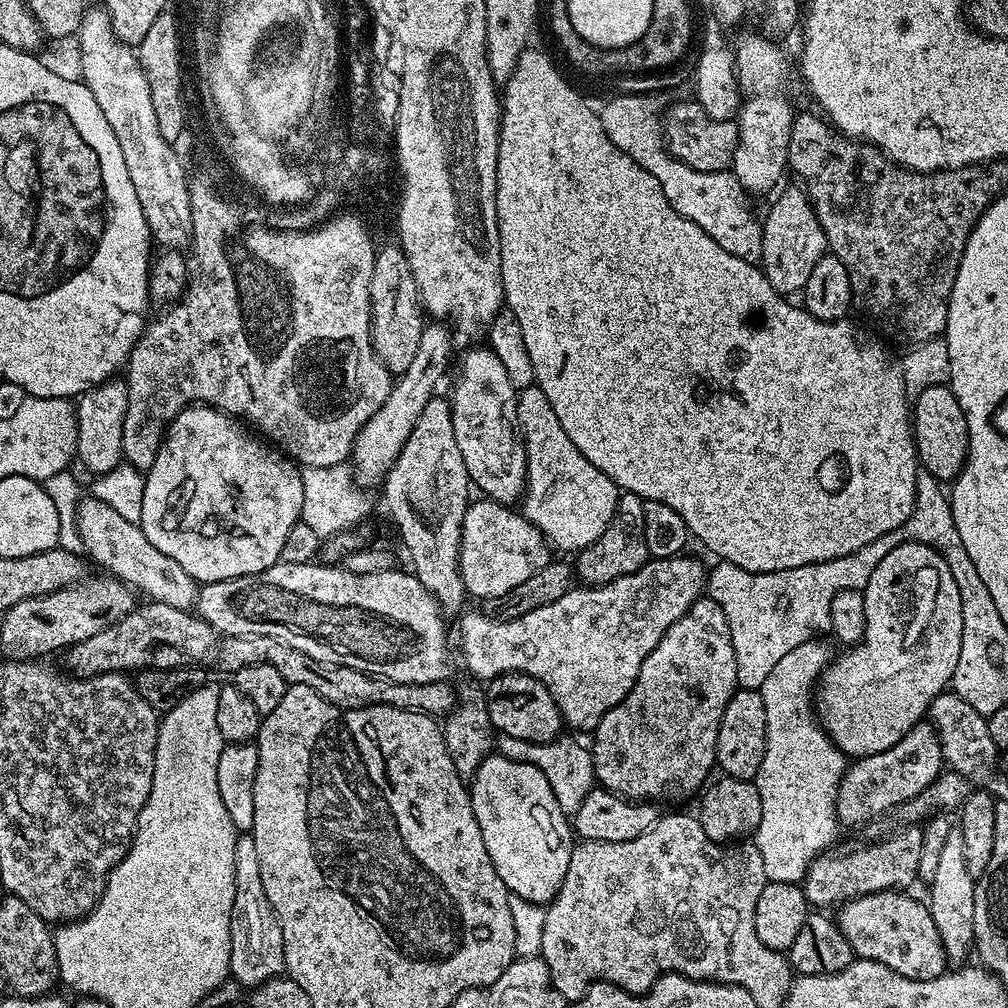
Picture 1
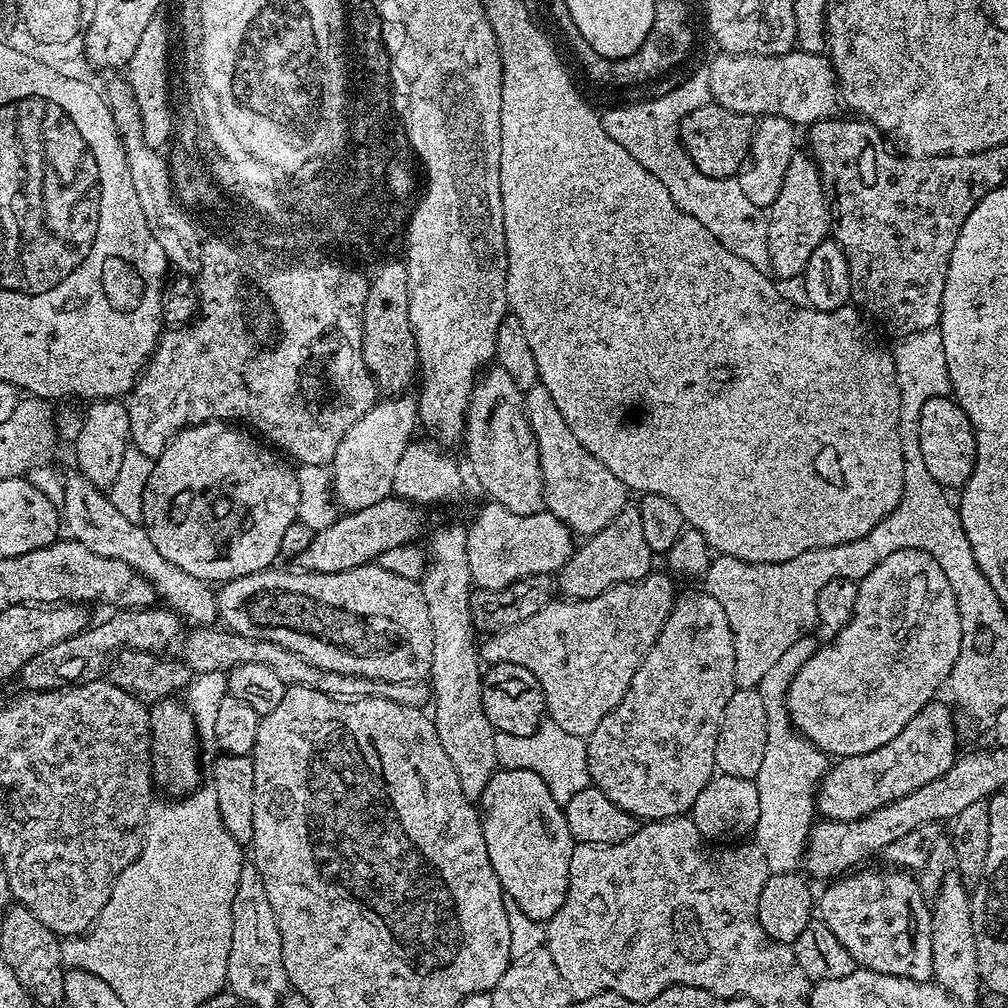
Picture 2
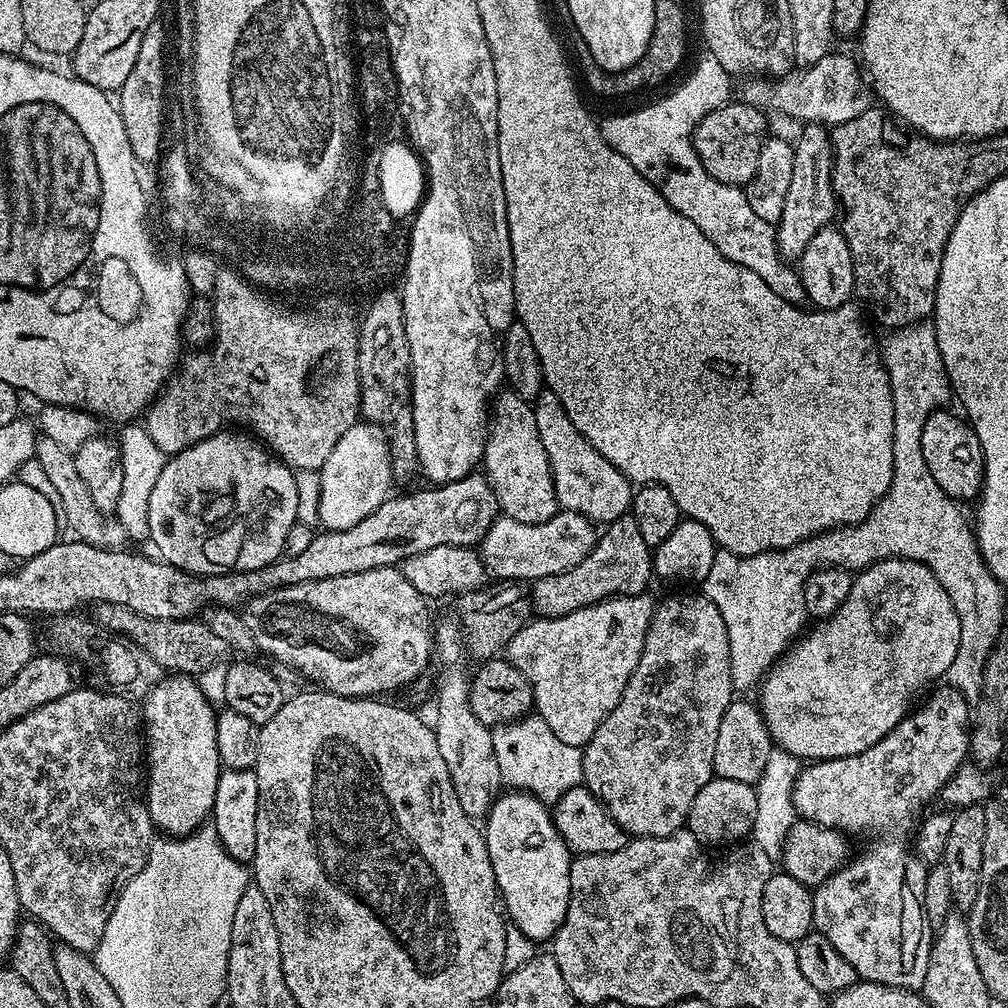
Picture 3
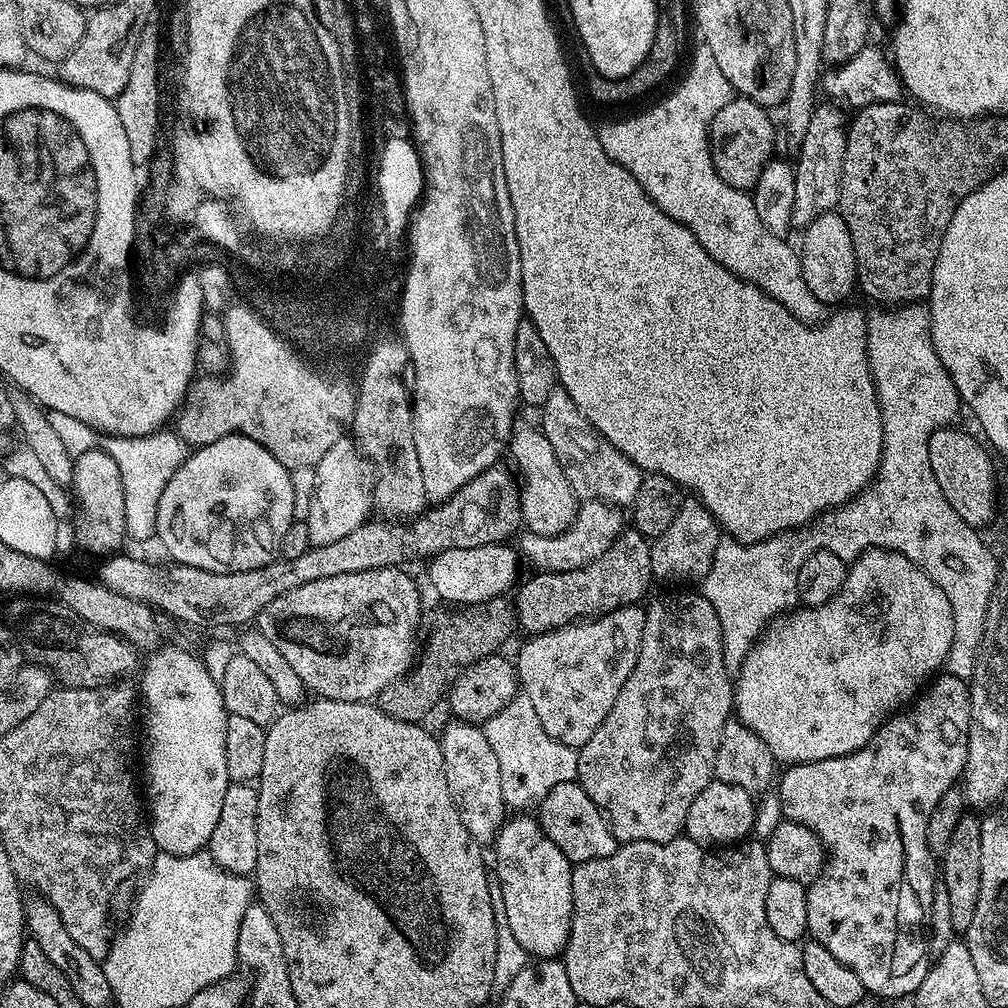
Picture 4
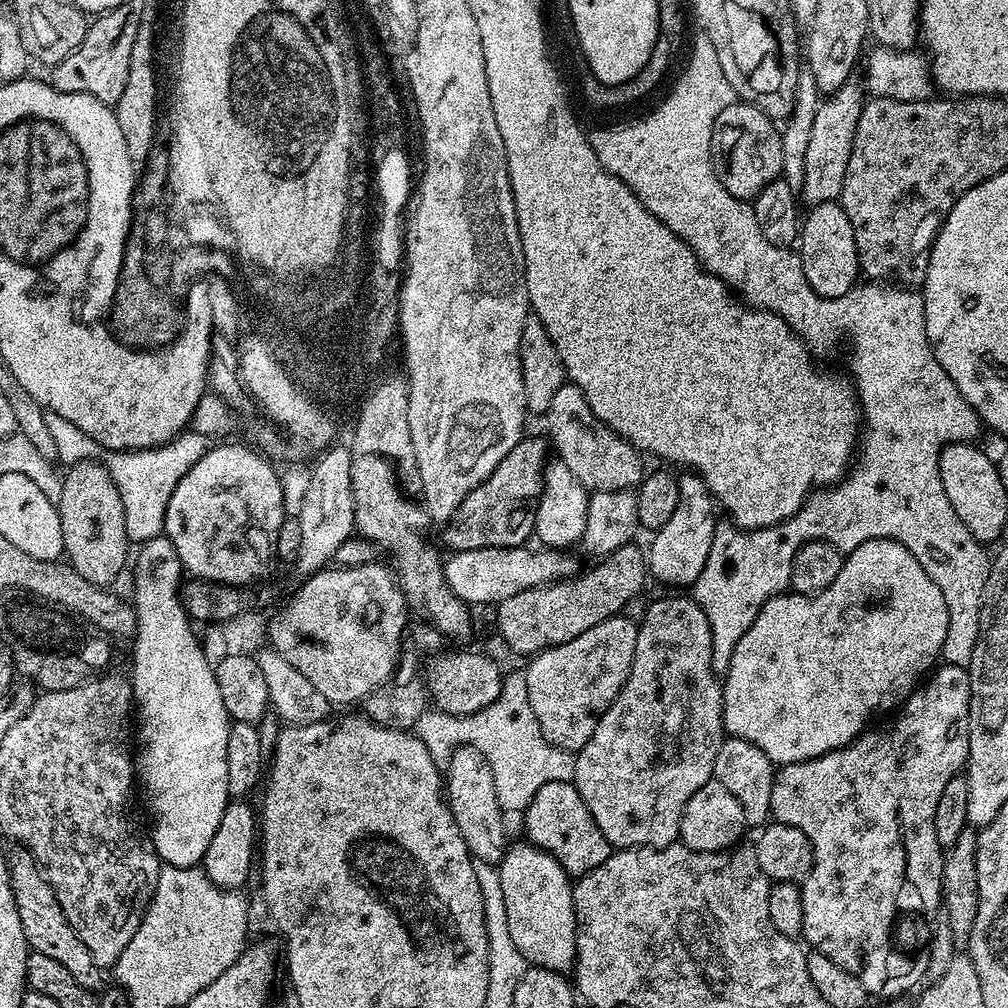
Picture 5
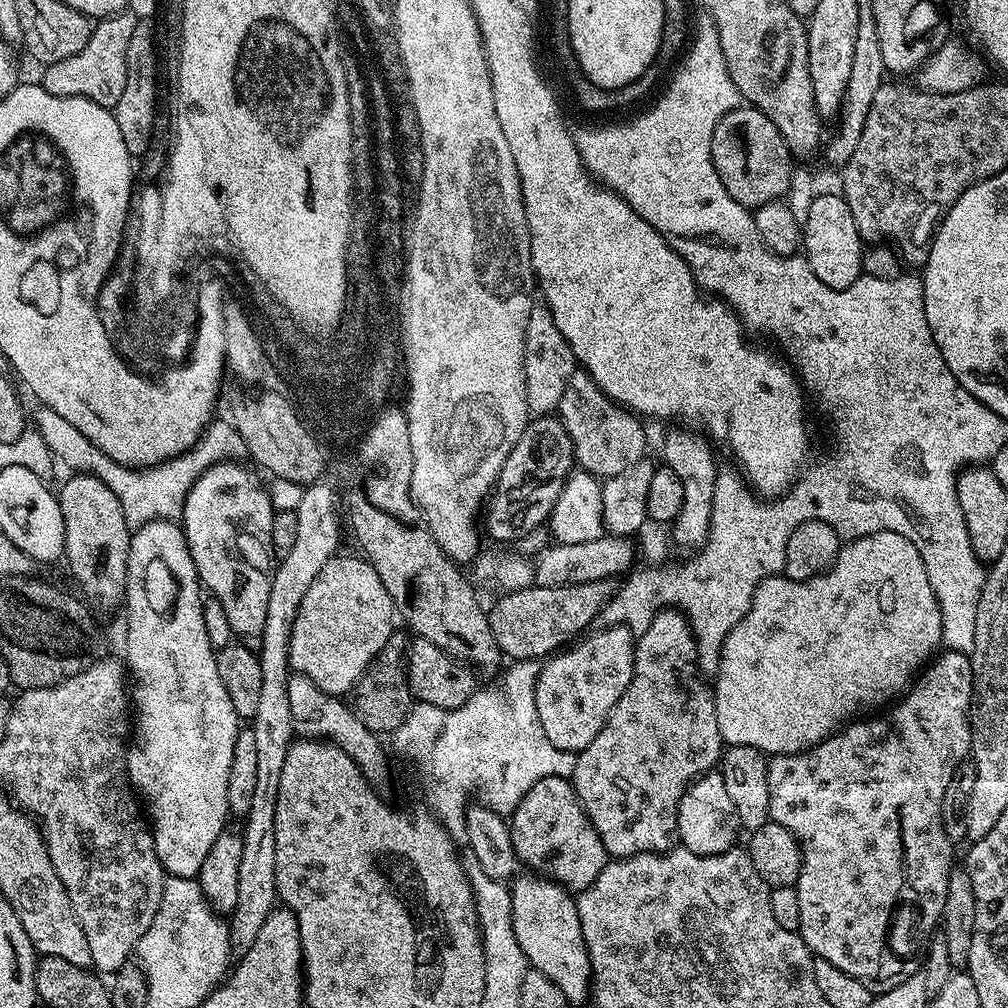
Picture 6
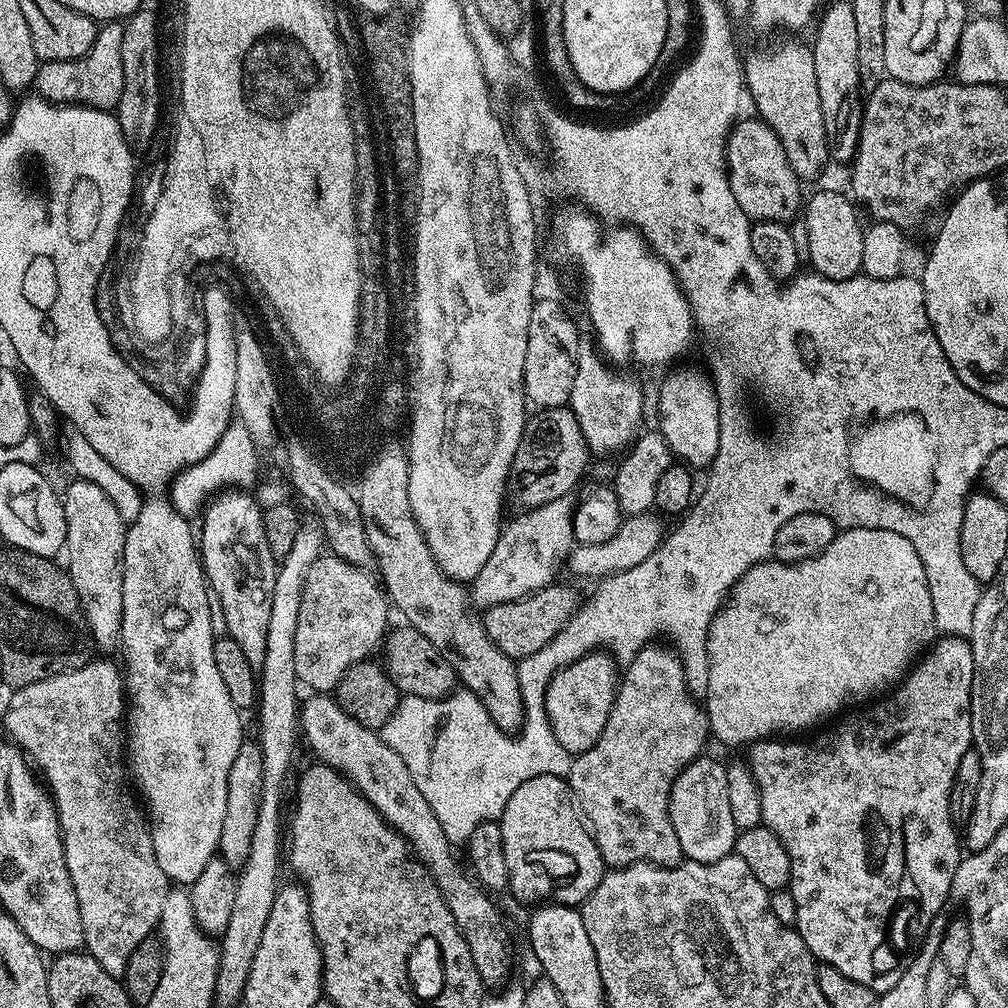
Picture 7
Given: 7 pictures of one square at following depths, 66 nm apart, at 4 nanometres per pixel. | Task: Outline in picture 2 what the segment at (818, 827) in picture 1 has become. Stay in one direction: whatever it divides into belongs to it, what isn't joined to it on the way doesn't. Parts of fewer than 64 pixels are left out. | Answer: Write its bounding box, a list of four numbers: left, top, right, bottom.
[754,635,830,873]

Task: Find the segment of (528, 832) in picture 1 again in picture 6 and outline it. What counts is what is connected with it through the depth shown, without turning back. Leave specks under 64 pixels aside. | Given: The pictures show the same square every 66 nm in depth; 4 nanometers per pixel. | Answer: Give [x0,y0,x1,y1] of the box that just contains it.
[510,874,592,1006]

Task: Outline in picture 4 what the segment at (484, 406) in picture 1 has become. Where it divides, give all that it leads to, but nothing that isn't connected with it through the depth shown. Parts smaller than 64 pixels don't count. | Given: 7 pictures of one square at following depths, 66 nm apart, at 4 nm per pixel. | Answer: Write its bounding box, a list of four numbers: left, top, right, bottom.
[506,423,578,536]

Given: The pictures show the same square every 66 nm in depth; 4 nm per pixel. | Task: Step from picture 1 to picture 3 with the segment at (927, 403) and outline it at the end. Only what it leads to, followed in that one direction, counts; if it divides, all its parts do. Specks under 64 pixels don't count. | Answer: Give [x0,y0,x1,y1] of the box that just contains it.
[922,410,984,502]

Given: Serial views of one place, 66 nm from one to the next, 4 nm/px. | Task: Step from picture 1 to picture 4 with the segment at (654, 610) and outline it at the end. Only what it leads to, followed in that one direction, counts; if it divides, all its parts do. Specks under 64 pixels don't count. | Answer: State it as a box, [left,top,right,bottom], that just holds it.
[514,606,645,750]

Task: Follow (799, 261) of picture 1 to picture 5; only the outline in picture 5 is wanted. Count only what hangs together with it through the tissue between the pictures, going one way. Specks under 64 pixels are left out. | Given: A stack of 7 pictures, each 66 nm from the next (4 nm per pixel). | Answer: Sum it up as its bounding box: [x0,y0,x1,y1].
[802,82,865,205]

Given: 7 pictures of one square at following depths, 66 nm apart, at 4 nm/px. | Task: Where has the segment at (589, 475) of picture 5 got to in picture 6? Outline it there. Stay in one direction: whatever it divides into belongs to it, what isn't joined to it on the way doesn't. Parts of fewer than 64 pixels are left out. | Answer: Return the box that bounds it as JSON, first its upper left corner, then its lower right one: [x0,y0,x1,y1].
[558,370,648,478]

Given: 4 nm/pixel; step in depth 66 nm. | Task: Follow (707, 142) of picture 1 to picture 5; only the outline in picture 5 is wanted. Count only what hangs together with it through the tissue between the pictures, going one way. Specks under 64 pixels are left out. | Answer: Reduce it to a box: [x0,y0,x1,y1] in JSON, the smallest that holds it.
[712,102,781,201]

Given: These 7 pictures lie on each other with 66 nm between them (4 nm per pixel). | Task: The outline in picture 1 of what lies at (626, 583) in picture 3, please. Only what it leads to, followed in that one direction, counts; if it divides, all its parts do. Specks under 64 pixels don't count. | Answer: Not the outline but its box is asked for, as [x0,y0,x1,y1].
[574,491,649,586]

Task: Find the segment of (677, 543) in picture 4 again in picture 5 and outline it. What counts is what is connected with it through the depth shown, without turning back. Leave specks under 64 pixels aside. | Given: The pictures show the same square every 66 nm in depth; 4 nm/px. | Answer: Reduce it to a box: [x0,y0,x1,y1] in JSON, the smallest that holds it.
[646,472,718,587]

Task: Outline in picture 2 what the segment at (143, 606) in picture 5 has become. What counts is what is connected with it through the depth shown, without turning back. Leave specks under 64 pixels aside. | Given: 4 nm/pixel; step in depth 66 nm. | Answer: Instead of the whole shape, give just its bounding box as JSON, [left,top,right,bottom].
[151,698,201,798]

